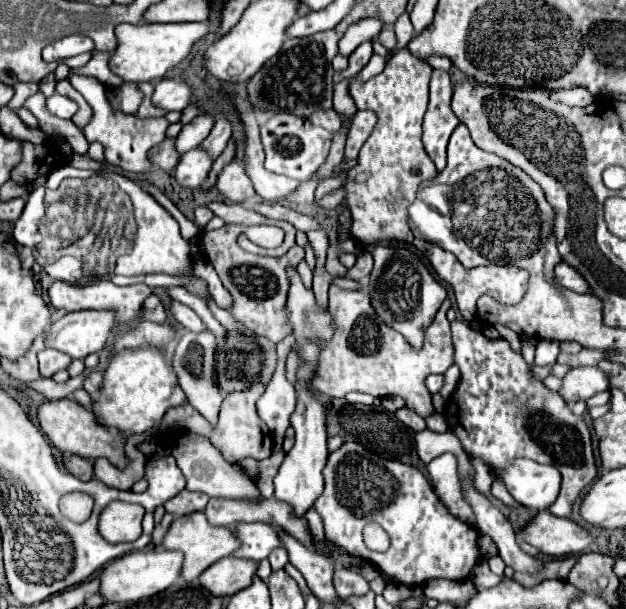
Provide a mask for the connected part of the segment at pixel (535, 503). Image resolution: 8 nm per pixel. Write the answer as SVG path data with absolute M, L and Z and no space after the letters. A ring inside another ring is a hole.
M529 458L511 460L495 476L503 480L509 494L531 510L547 510L559 496L561 474L553 466L537 464Z

